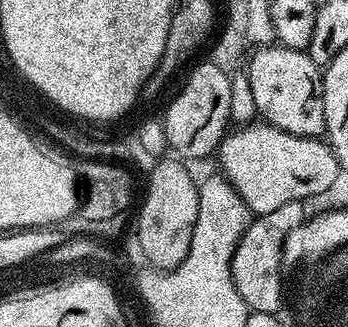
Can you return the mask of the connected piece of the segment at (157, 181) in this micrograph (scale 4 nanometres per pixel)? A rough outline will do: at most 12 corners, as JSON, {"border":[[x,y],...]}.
{"border":[[161,160],[137,229],[151,264],[183,261],[200,210],[197,182]]}

